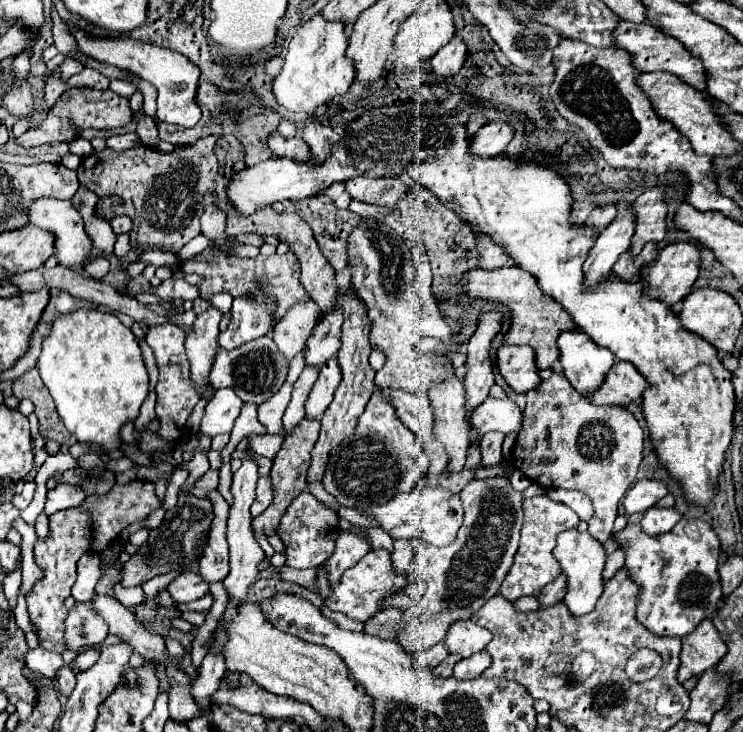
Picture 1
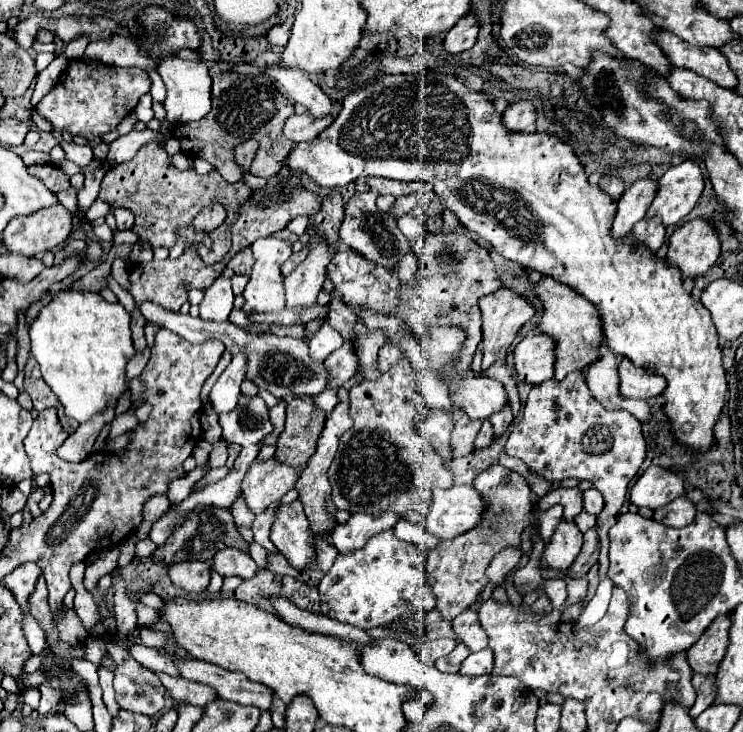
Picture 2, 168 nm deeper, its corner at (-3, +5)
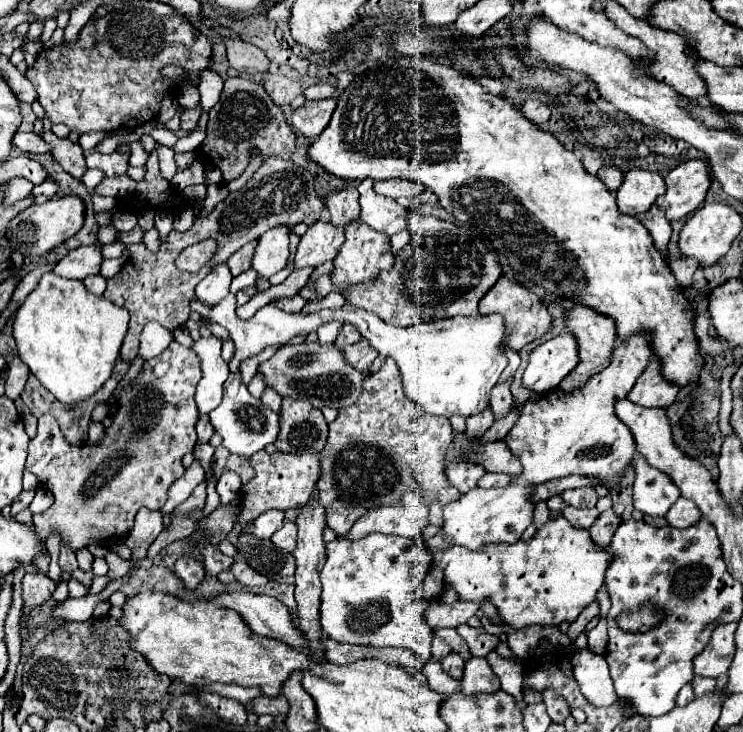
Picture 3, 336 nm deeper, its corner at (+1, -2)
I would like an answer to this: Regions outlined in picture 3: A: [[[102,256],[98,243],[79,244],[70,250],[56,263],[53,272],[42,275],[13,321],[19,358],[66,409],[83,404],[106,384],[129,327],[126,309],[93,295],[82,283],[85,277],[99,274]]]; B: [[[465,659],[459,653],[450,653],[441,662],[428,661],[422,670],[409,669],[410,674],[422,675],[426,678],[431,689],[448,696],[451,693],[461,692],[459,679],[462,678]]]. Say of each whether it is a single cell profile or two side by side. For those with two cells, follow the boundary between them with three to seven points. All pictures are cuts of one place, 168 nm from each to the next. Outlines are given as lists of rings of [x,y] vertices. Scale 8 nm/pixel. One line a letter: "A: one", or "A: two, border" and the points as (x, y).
A: two, border (52, 272), (66, 278), (81, 280)
B: two, border (441, 662), (442, 671), (451, 678), (458, 680)

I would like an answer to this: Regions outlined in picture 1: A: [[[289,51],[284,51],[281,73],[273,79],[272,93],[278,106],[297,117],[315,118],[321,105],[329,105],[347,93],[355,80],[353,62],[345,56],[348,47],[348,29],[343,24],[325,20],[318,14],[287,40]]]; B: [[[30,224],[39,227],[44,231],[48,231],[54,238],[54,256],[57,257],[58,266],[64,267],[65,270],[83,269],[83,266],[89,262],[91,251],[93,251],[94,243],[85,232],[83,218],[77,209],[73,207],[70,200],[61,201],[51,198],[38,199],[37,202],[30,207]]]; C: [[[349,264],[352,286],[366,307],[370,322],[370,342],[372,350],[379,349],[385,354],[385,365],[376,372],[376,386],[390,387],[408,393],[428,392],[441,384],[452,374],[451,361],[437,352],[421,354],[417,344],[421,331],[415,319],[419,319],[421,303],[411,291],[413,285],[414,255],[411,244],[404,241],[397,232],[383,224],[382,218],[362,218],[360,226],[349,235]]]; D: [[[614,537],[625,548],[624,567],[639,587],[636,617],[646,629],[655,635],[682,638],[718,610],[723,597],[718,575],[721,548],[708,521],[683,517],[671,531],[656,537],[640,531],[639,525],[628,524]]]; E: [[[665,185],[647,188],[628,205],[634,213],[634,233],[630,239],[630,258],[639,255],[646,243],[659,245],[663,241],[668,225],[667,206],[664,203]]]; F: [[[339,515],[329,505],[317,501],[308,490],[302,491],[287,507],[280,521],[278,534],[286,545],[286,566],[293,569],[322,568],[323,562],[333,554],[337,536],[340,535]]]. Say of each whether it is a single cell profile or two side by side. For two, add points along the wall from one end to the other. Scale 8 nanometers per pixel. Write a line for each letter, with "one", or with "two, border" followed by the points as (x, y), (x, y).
A: one
B: one
C: one
D: one
E: one
F: one

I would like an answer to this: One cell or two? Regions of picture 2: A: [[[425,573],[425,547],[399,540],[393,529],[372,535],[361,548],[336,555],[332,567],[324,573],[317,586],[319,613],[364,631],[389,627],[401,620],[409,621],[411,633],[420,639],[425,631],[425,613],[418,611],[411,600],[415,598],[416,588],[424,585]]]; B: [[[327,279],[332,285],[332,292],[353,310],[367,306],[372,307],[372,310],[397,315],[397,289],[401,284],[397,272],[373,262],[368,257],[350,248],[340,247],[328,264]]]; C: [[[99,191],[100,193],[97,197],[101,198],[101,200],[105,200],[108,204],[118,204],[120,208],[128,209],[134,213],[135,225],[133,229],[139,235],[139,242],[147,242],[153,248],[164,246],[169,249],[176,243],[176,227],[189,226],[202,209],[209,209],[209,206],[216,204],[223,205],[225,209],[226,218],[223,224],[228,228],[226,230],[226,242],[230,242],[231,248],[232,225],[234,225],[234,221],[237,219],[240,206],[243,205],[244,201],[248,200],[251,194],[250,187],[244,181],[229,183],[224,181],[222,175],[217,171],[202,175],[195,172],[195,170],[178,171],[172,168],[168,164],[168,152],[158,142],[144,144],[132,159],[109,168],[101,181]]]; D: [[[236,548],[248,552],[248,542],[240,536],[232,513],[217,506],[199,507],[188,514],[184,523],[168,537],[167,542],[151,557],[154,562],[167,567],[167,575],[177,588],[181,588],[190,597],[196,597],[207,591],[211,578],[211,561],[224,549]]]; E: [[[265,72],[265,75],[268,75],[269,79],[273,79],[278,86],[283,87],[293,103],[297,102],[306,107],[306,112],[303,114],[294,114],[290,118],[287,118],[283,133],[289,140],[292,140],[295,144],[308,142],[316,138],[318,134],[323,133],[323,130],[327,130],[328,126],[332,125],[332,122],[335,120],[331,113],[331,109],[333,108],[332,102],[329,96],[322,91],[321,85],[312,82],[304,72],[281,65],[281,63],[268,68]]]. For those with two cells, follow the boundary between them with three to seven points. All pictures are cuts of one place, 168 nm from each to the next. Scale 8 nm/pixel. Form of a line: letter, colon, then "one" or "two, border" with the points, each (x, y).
A: one
B: one
C: one
D: two, border (209, 562), (197, 559), (176, 561), (167, 567)
E: two, border (306, 111), (308, 110), (316, 116), (331, 113)

